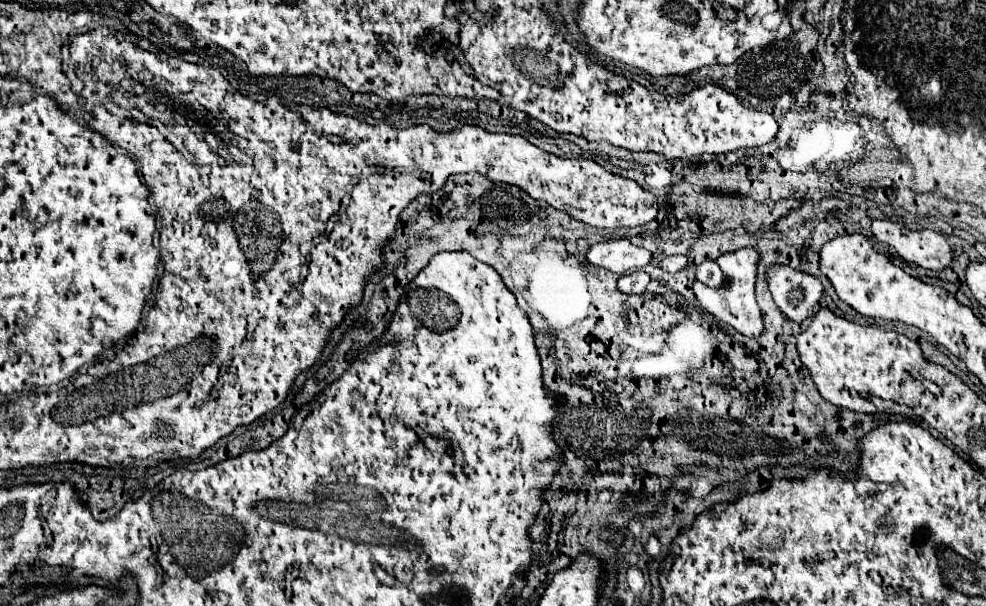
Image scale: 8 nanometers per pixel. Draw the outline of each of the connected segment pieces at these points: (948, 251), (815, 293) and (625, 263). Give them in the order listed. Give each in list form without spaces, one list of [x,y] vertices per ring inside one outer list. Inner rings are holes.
[[[873,220],[872,233],[884,243],[890,243],[902,259],[930,271],[942,271],[950,267],[954,251],[946,237],[934,231],[910,231],[902,224],[888,220]]]
[[[772,267],[768,283],[776,307],[786,319],[802,323],[822,297],[822,283],[802,271],[790,267]]]
[[[628,239],[598,243],[598,245],[590,247],[586,257],[592,265],[604,267],[604,269],[614,271],[618,275],[642,269],[652,261],[650,251],[632,245]]]

